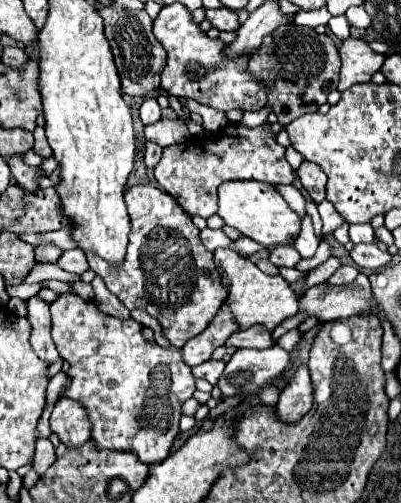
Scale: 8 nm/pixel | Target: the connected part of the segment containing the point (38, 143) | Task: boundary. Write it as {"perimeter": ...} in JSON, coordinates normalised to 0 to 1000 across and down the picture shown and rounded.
{"perimeter":[[[92,250],[82,266],[87,266],[87,290],[82,290],[82,302],[97,306],[107,318],[112,318],[112,314],[127,314],[127,294],[122,294],[122,286],[117,286],[112,258],[107,258],[102,250]]]}

